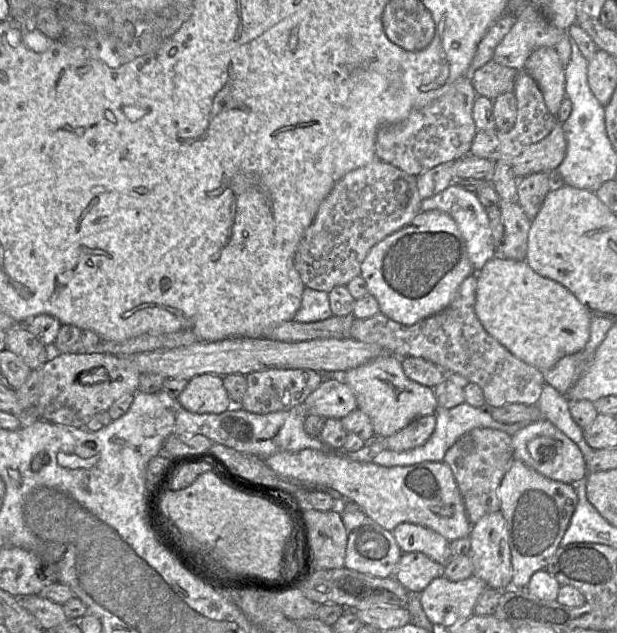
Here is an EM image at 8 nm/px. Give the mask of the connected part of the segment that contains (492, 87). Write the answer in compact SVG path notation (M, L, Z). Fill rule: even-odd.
M492 59L471 75L471 81L478 96L493 101L501 94L514 92L517 72L515 68L501 65Z

